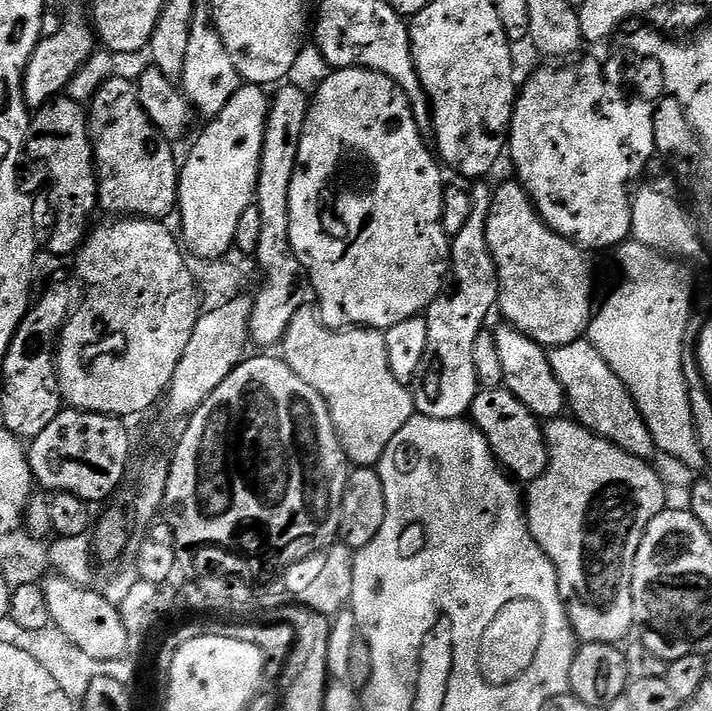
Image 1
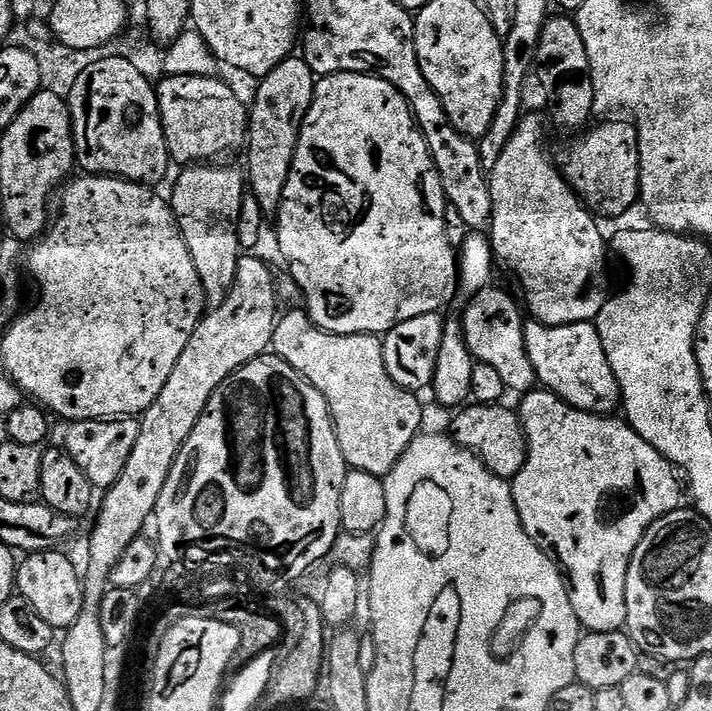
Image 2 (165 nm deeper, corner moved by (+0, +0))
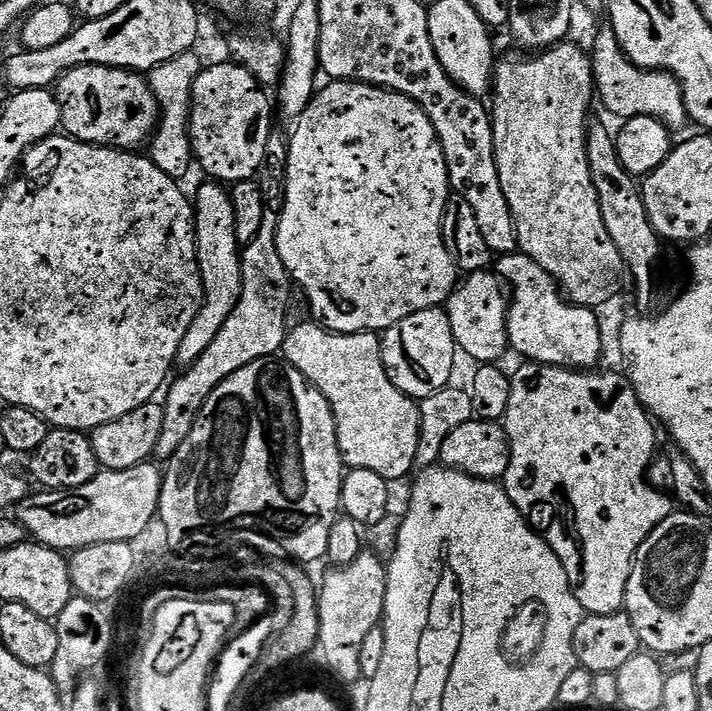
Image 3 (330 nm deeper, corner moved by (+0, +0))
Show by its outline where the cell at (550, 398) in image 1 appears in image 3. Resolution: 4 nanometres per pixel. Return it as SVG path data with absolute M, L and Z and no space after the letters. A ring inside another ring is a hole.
M495 271L469 272L457 283L446 301L450 330L456 339L457 349L480 364L496 364L499 356L509 351L506 318L508 303L506 292Z

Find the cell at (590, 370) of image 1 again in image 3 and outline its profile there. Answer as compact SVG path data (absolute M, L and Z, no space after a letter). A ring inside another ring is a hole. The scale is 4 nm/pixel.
M519 250L501 255L494 271L506 289L506 330L513 353L533 364L555 364L573 370L592 370L601 363L602 340L593 309L566 302L552 276Z

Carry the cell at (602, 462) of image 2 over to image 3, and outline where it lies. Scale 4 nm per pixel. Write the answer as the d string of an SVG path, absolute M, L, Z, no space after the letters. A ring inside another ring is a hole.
M524 362L521 365L516 373L514 371L511 373L510 406L506 406L506 414L502 421L502 427L504 433L508 435L508 445L510 446L510 466L504 475L502 487L510 498L510 502L514 502L514 506L520 511L520 515L527 520L531 528L535 528L544 537L547 544L554 550L558 562L562 562L572 592L584 607L585 613L594 616L614 614L624 607L626 586L632 573L632 564L636 561L636 551L642 546L644 539L674 511L673 501L671 499L668 501L662 493L655 492L644 481L644 475L648 472L648 463L651 462L652 455L656 452L657 429L654 427L652 417L645 412L639 398L634 394L634 390L619 371L573 370L558 368L555 364L533 364L531 362Z

